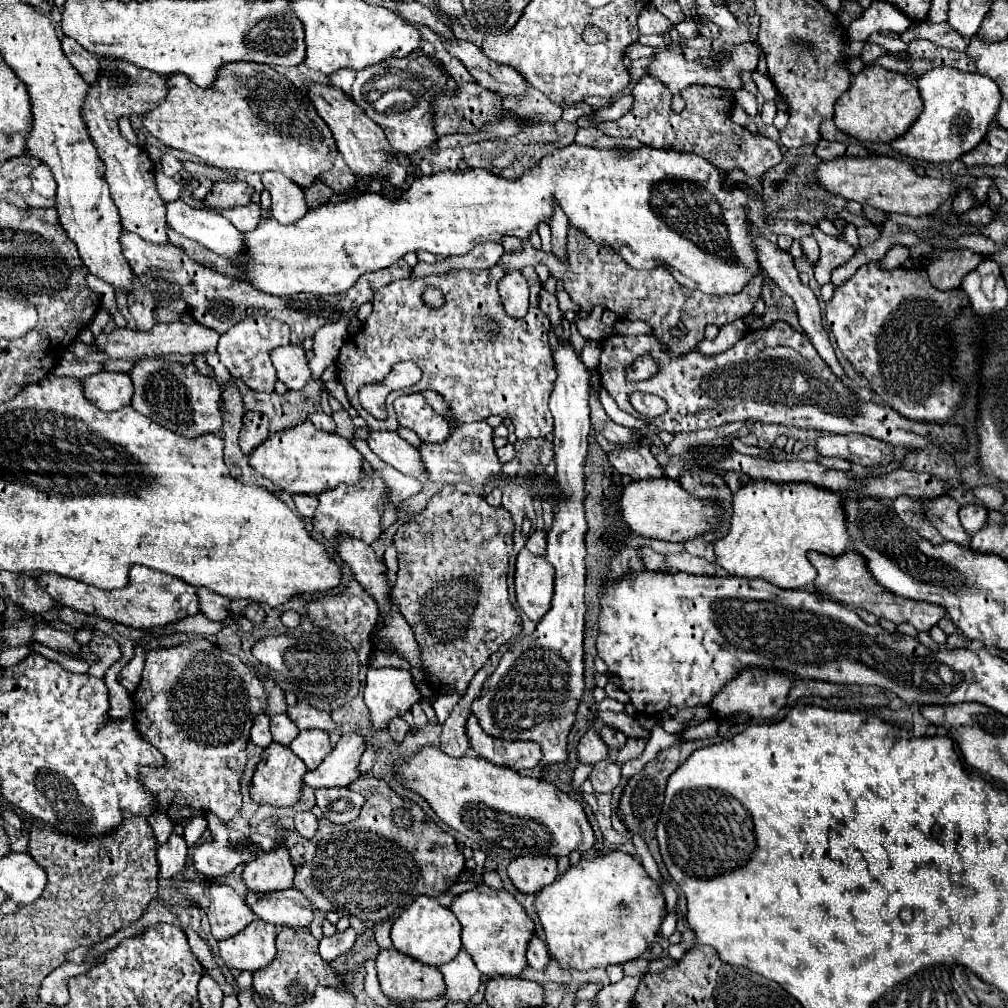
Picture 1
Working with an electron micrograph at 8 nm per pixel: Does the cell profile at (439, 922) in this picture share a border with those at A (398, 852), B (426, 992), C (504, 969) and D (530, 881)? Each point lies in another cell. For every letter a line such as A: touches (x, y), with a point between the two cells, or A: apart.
A: touches (426, 894)
B: touches (414, 959)
C: touches (460, 924)
D: apart

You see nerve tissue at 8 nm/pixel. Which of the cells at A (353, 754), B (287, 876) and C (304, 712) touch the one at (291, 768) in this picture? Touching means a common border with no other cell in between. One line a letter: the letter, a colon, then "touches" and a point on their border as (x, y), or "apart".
A: touches (302, 777)
B: apart
C: apart

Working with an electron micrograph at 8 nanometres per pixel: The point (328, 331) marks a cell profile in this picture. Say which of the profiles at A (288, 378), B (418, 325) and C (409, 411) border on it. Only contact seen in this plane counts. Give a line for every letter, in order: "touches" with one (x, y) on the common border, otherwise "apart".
A: touches (309, 368)
B: touches (339, 349)
C: apart

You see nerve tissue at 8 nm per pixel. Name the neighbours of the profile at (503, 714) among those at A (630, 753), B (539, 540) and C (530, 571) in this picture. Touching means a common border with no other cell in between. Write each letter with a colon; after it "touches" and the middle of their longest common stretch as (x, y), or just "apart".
A: apart
B: touches (546, 544)
C: touches (553, 587)

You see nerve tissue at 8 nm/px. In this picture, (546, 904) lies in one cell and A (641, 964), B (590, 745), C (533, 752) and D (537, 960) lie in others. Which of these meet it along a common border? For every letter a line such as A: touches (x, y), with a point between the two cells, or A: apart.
A: touches (632, 959)
B: apart
C: apart
D: touches (548, 950)

